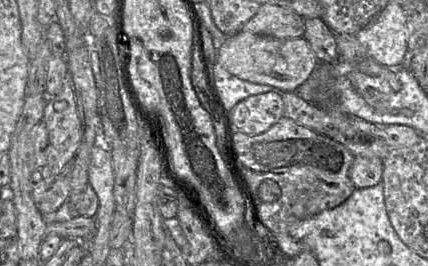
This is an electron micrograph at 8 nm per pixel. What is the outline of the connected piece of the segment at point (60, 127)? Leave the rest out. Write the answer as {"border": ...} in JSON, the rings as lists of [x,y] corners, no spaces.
{"border":[[[67,79],[60,92],[47,97],[42,121],[48,132],[48,147],[46,164],[40,169],[46,188],[50,188],[56,177],[71,162],[81,144],[82,127],[77,110],[74,88],[71,80]]]}

